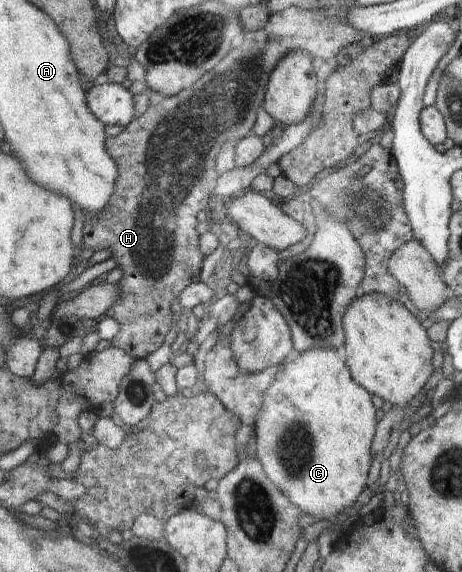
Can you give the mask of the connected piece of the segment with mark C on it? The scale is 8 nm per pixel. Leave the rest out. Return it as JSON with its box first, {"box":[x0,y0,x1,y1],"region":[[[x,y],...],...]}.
{"box":[252,347,376,520],"region":[[[314,347],[294,361],[286,359],[278,364],[278,371],[264,394],[254,425],[252,448],[270,483],[294,507],[316,519],[335,520],[334,515],[354,505],[368,483],[368,471],[375,465],[370,447],[376,424],[376,407],[371,394],[352,381],[348,367],[338,353]]]}

